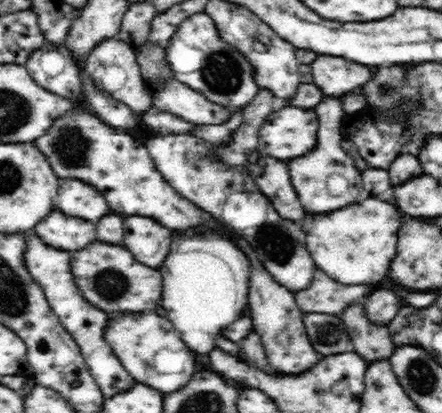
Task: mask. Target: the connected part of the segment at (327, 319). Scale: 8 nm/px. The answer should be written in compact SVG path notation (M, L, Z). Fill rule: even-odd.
M306 313L304 314L304 327L318 354L328 356L340 352L353 352L353 344L341 317Z

